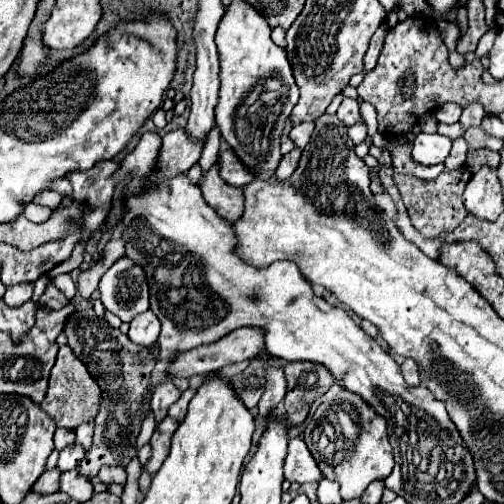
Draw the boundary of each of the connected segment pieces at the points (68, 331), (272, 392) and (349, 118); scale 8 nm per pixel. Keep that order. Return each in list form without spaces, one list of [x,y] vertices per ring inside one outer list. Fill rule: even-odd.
[[[87,311],[71,313],[71,319],[67,319],[63,333],[67,335],[67,345],[91,369],[91,375],[99,381],[99,387],[103,391],[101,411],[95,417],[93,447],[77,467],[83,477],[93,479],[99,473],[101,465],[125,467],[129,459],[135,457],[135,439],[141,431],[143,417],[149,413],[149,409],[145,413],[139,413],[139,403],[147,391],[147,375],[155,367],[155,355],[149,347],[131,343],[125,333],[113,329],[103,317],[89,317]]]
[[[271,367],[271,371],[267,371],[267,385],[265,385],[265,393],[259,401],[259,415],[263,419],[267,419],[275,407],[285,399],[287,393],[287,383],[285,383],[285,375],[281,367]]]
[[[343,99],[339,111],[337,111],[337,117],[347,125],[347,127],[353,127],[355,123],[361,121],[361,109],[359,109],[359,103],[355,99]]]

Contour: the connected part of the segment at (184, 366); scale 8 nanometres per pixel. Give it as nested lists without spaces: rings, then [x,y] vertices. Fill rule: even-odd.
[[[239,327],[217,343],[195,347],[173,359],[171,375],[191,377],[205,375],[229,363],[239,363],[259,355],[265,349],[265,331],[261,327]]]

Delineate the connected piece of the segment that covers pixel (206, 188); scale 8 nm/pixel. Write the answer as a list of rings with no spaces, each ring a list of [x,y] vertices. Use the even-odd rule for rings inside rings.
[[[213,163],[207,173],[201,177],[201,191],[205,201],[227,221],[235,221],[243,213],[243,191],[231,187],[219,179],[219,163]]]

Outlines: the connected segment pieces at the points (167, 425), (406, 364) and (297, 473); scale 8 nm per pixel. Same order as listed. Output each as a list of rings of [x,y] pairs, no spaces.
[[[165,417],[161,423],[157,423],[157,429],[151,437],[151,457],[145,465],[141,465],[141,471],[147,471],[149,475],[155,475],[157,469],[161,467],[161,463],[167,457],[169,451],[169,443],[171,443],[171,435],[175,433],[175,429],[179,427],[179,423],[171,417]]]
[[[405,359],[403,361],[401,375],[403,375],[403,379],[405,379],[407,385],[411,385],[411,387],[421,385],[421,381],[419,381],[419,369],[417,369],[417,363],[413,359]]]
[[[301,437],[289,441],[285,459],[285,479],[297,483],[321,483],[325,479]]]

